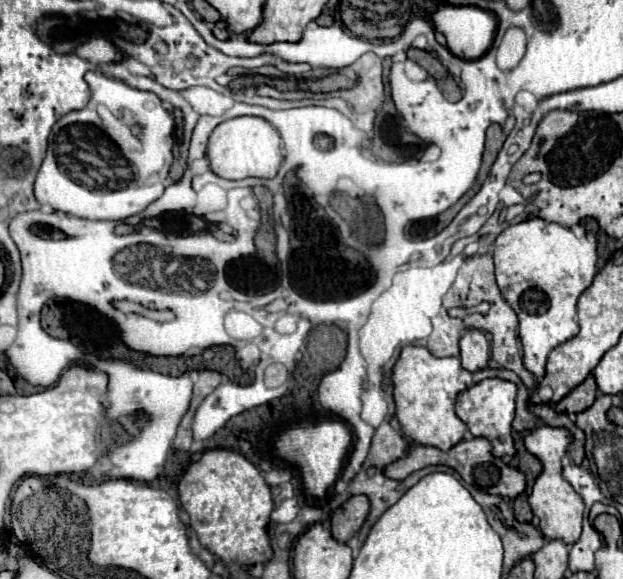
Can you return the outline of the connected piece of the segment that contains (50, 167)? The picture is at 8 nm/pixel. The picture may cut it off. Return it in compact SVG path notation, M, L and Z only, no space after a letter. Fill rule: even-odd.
M87 72L85 82L91 88L91 100L85 110L75 112L73 126L53 126L47 156L35 180L35 196L39 204L49 204L53 210L77 218L125 220L163 194L163 182L173 164L173 116L153 92L129 88L125 82L101 72ZM99 106L107 106L115 114L127 108L143 126L143 148L123 152L117 144L109 148L99 146L97 154L97 132L105 132L97 114Z

